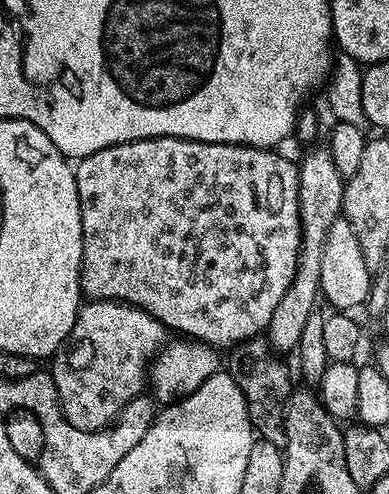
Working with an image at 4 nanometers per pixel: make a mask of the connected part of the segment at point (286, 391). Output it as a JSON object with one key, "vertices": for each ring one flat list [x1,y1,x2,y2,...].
{"vertices":[[262,337,245,339,243,343,233,348,229,355,230,359,226,365,227,374,240,385,248,409,249,421,257,436,283,446,286,441,286,400,294,389,287,367,279,360,281,358,269,342]]}

